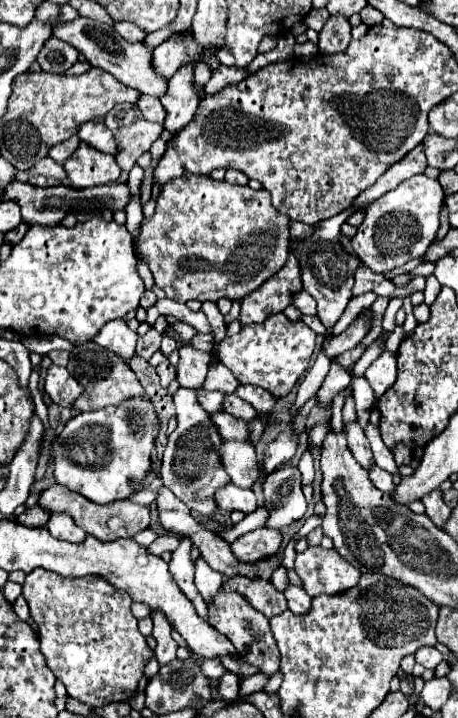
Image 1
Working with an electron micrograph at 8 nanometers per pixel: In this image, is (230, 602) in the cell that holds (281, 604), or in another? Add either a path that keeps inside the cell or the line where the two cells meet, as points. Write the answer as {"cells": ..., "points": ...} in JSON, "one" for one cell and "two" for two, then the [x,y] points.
{"cells":"two","points":[[222,586],[226,590],[245,596],[246,600],[249,600],[249,603],[258,612],[270,618]]}

